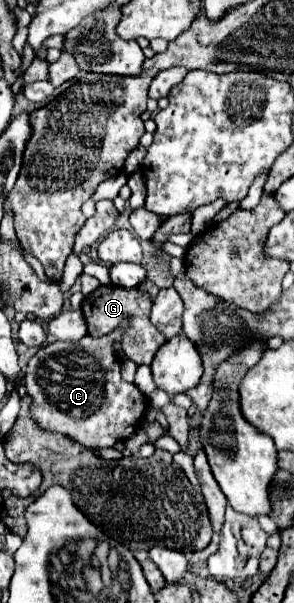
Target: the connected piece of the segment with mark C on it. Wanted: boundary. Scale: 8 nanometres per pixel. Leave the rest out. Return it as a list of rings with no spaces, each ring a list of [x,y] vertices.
[[[113,331],[99,339],[85,335],[83,339],[75,343],[55,341],[51,345],[41,347],[31,357],[27,365],[27,373],[25,373],[25,389],[33,401],[29,415],[41,429],[51,433],[61,433],[85,445],[87,449],[97,449],[97,447],[113,447],[117,441],[125,441],[141,427],[141,419],[147,411],[147,397],[135,385],[121,379],[121,365],[113,349],[113,343],[119,339],[121,339],[121,333]]]

